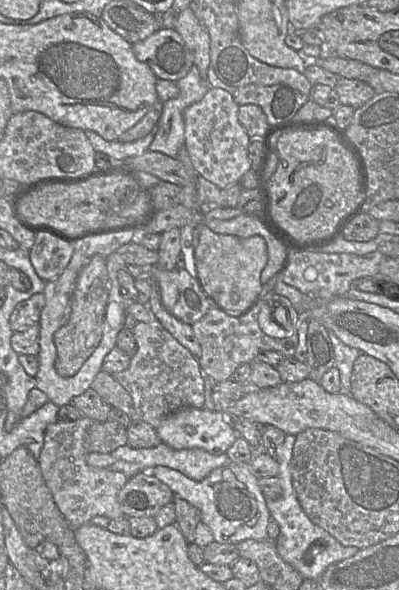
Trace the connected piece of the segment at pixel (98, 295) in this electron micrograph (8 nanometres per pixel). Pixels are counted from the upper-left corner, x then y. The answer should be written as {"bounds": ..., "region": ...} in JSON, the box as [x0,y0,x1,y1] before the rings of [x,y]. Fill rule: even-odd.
{"bounds":[54,256,110,378],"region":[[[92,256],[82,267],[74,284],[71,298],[70,315],[63,326],[54,333],[57,350],[55,370],[62,378],[69,378],[78,373],[85,361],[99,345],[104,325],[104,315],[110,290],[105,257]]]}

